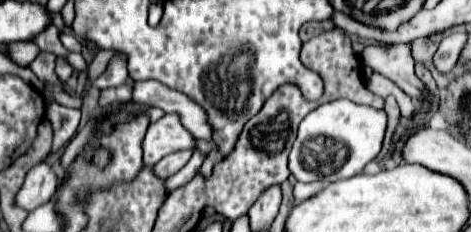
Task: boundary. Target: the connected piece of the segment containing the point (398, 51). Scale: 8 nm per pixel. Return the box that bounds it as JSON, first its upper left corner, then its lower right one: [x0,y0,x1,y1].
[362,43,428,99]

